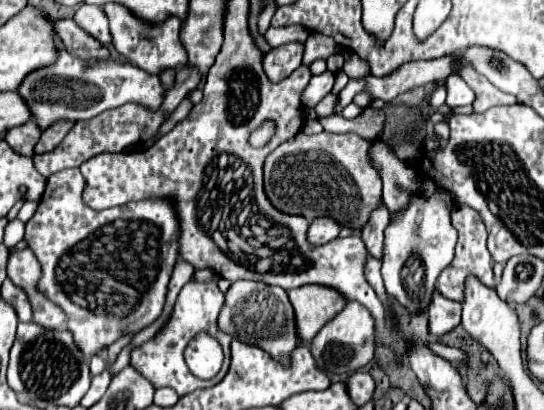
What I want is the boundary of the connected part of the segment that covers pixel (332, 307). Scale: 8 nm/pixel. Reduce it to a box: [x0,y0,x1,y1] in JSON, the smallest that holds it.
[289,285,345,343]

